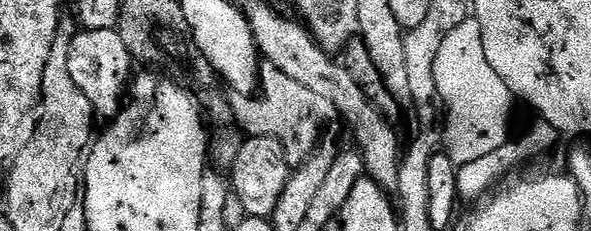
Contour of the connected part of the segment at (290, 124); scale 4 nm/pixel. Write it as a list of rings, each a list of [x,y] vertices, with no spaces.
[[[269,62],[260,66],[258,94],[234,94],[230,98],[230,105],[235,124],[246,136],[270,136],[280,141],[291,169],[302,166],[313,154],[321,139],[321,127],[339,117],[332,102],[311,88],[301,86],[295,79],[288,78]]]

